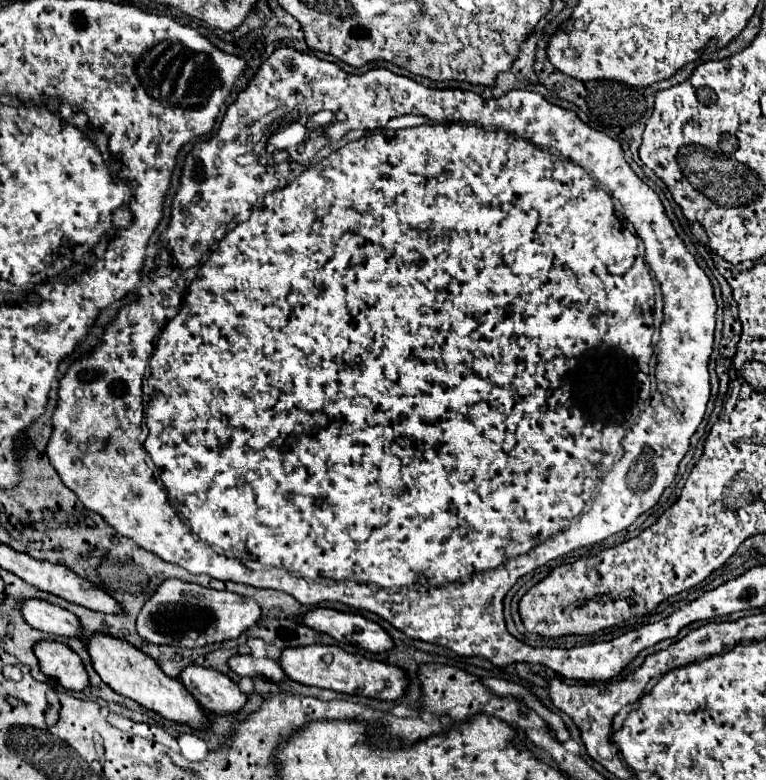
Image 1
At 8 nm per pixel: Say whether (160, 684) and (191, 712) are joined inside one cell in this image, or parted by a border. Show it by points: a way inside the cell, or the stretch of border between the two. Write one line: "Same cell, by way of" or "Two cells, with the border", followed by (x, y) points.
Same cell, by way of (174, 699)

